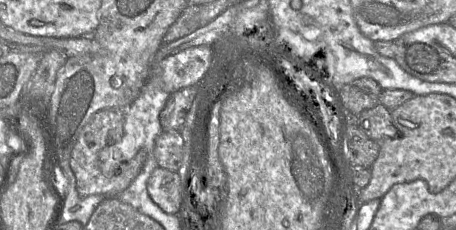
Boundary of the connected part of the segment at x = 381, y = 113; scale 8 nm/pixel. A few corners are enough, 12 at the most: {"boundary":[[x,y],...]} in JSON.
{"boundary":[[381,103],[359,115],[372,140],[399,137],[391,110]]}

